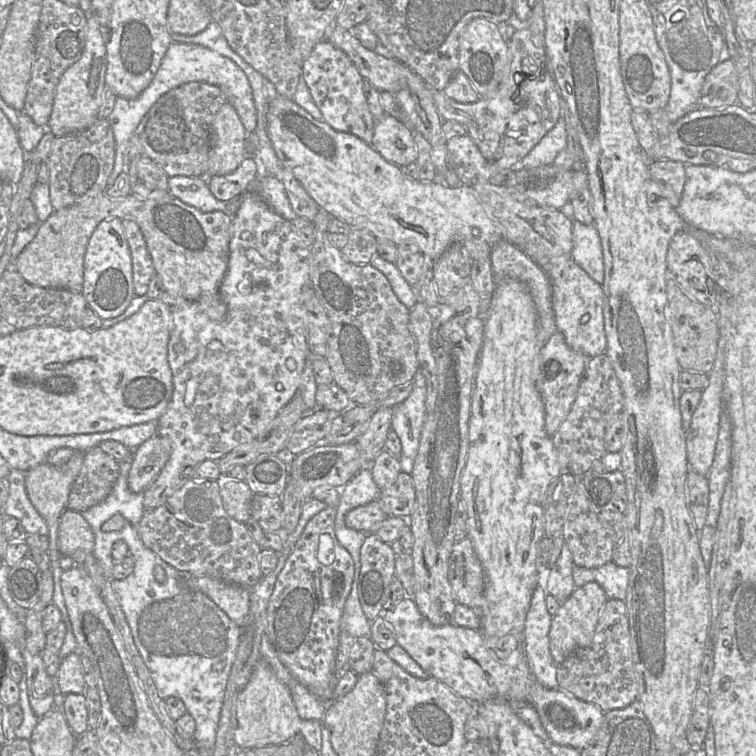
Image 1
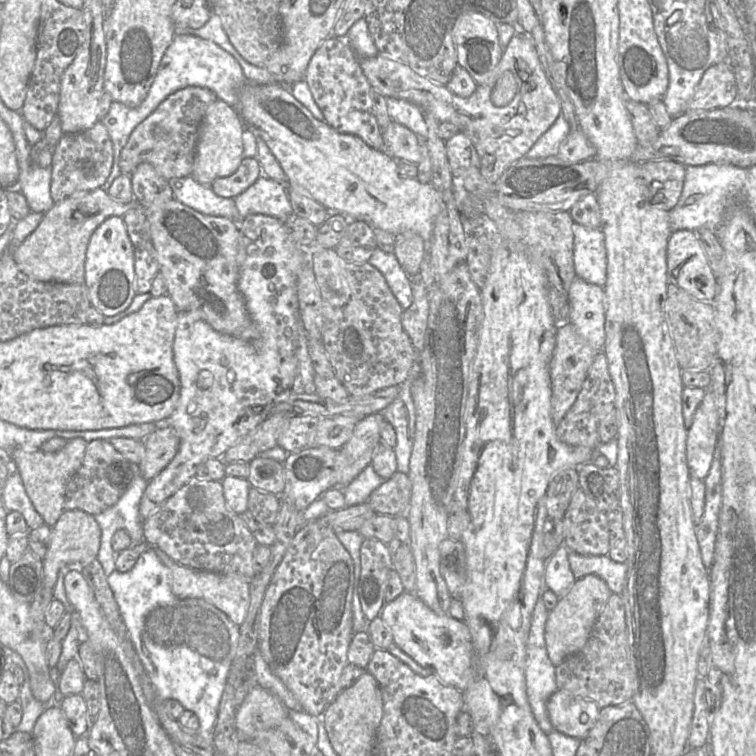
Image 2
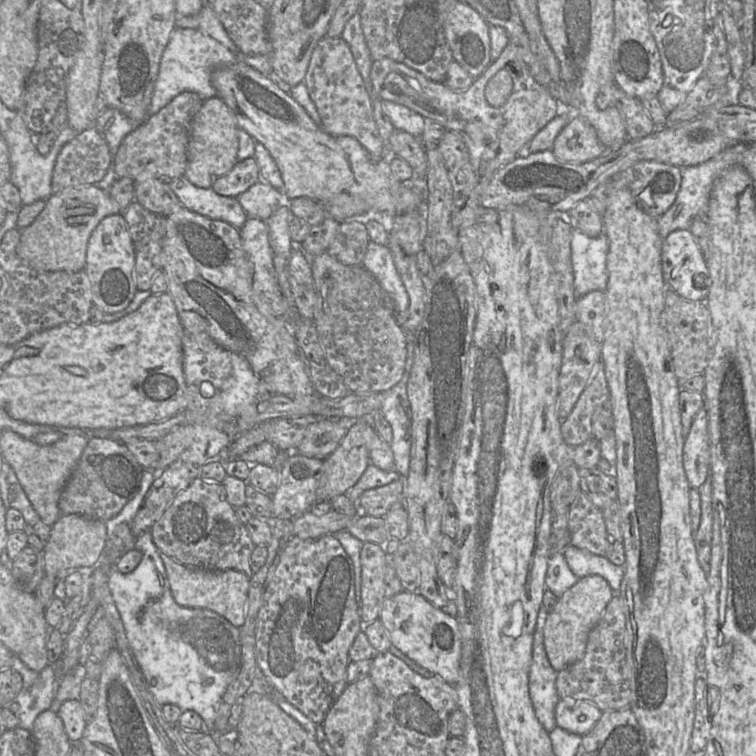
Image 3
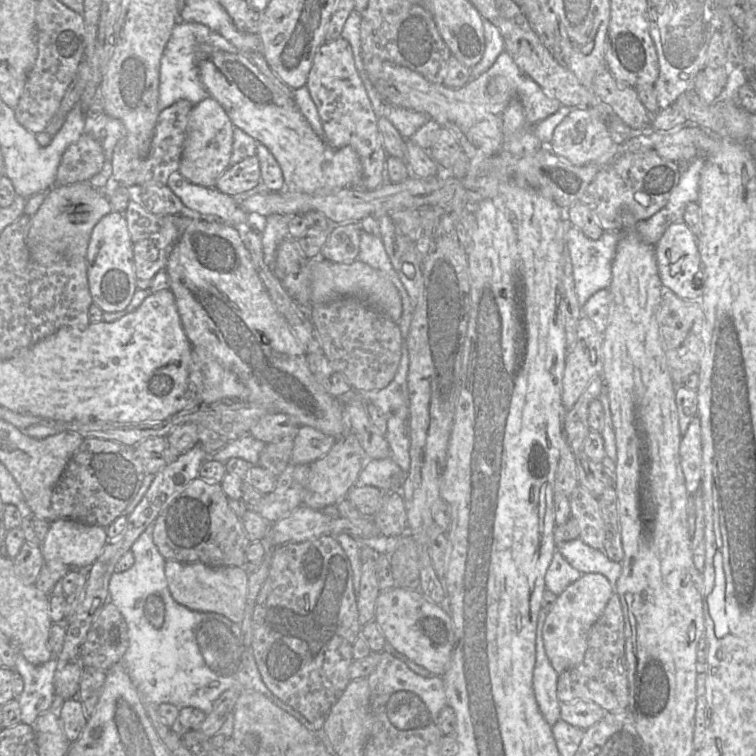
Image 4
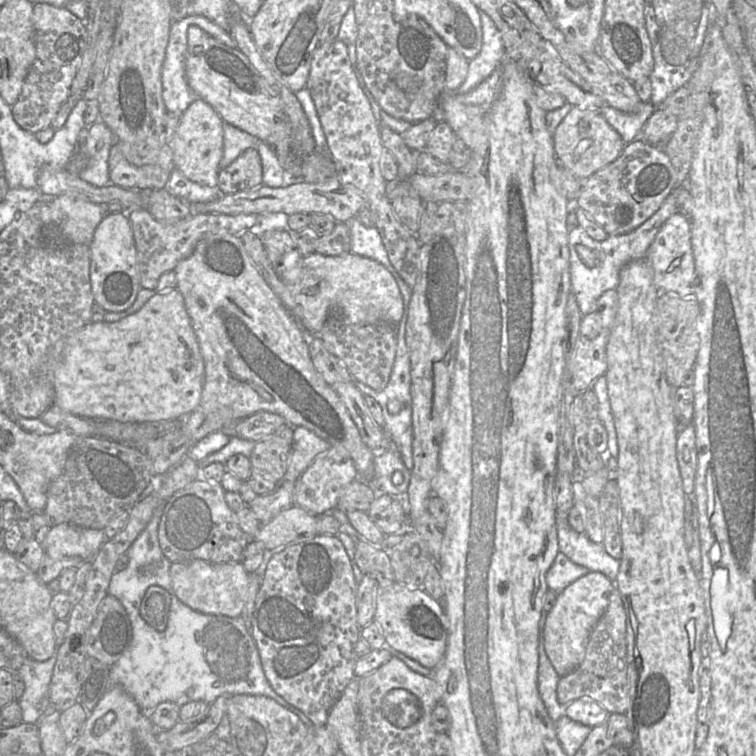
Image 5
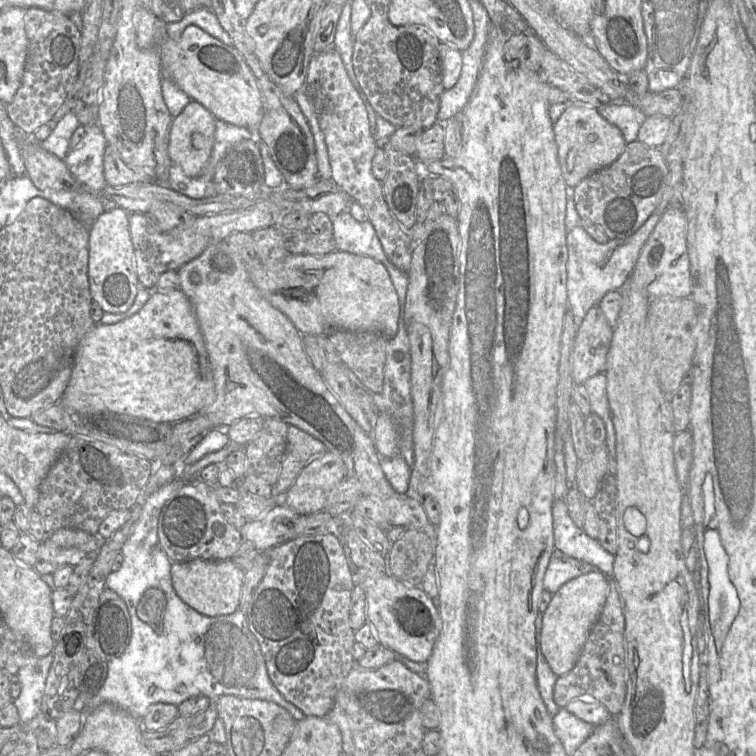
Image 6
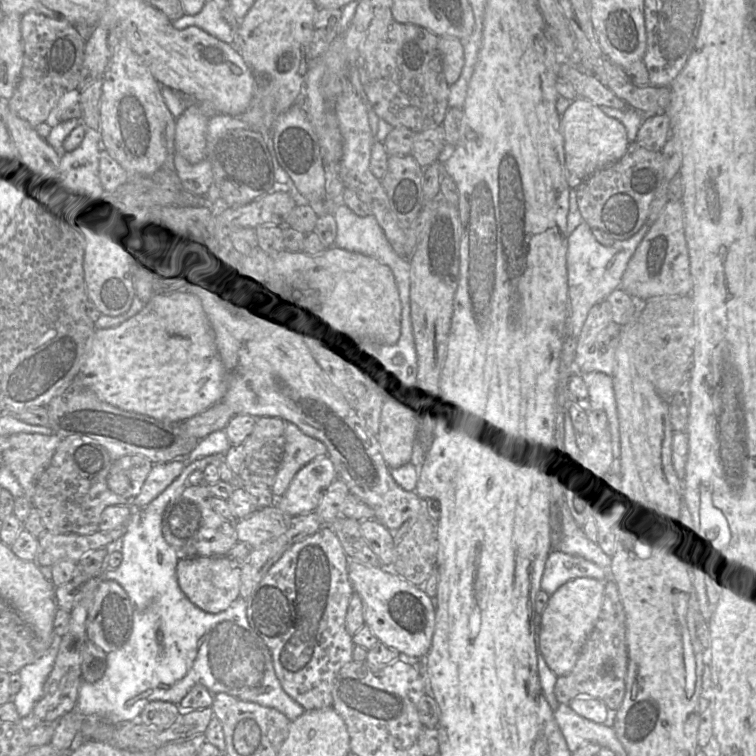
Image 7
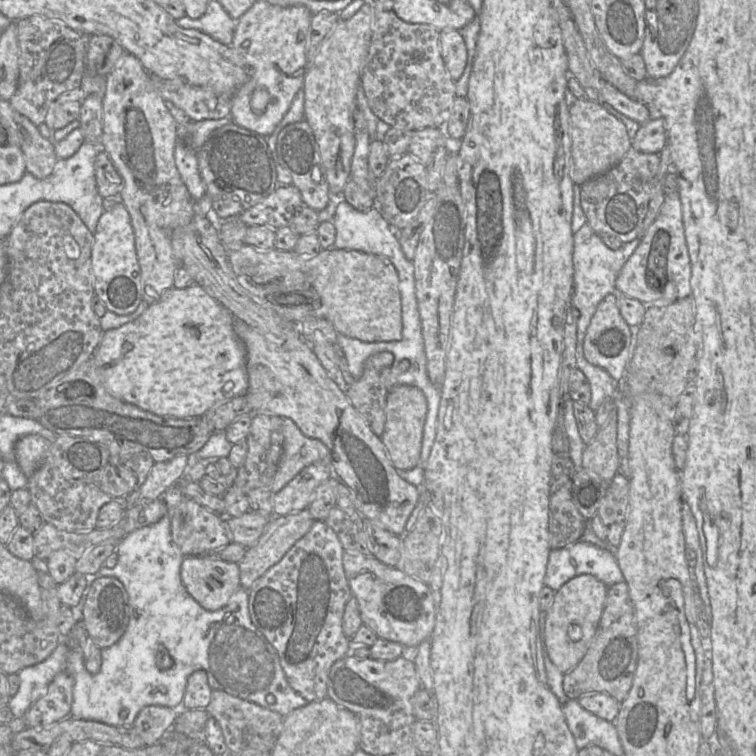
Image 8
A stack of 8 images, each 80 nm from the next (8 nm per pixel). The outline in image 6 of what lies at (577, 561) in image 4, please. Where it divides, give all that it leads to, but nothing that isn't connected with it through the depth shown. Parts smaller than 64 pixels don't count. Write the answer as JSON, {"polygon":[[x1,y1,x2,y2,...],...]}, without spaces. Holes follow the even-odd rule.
{"polygon":[[554,500,552,517,555,548,569,557,593,565,609,578,612,577,615,555,606,551,597,539,589,537,573,522,565,500]]}

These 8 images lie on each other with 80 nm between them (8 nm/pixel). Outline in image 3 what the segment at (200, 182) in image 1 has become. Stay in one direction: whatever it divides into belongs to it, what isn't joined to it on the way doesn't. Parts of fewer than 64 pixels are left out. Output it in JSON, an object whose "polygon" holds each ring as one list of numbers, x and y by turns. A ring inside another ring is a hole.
{"polygon":[[185,176,177,181,178,186,171,190,185,208,211,219,225,221,237,229,250,218,239,203,238,197,219,195,212,187,197,187]]}

